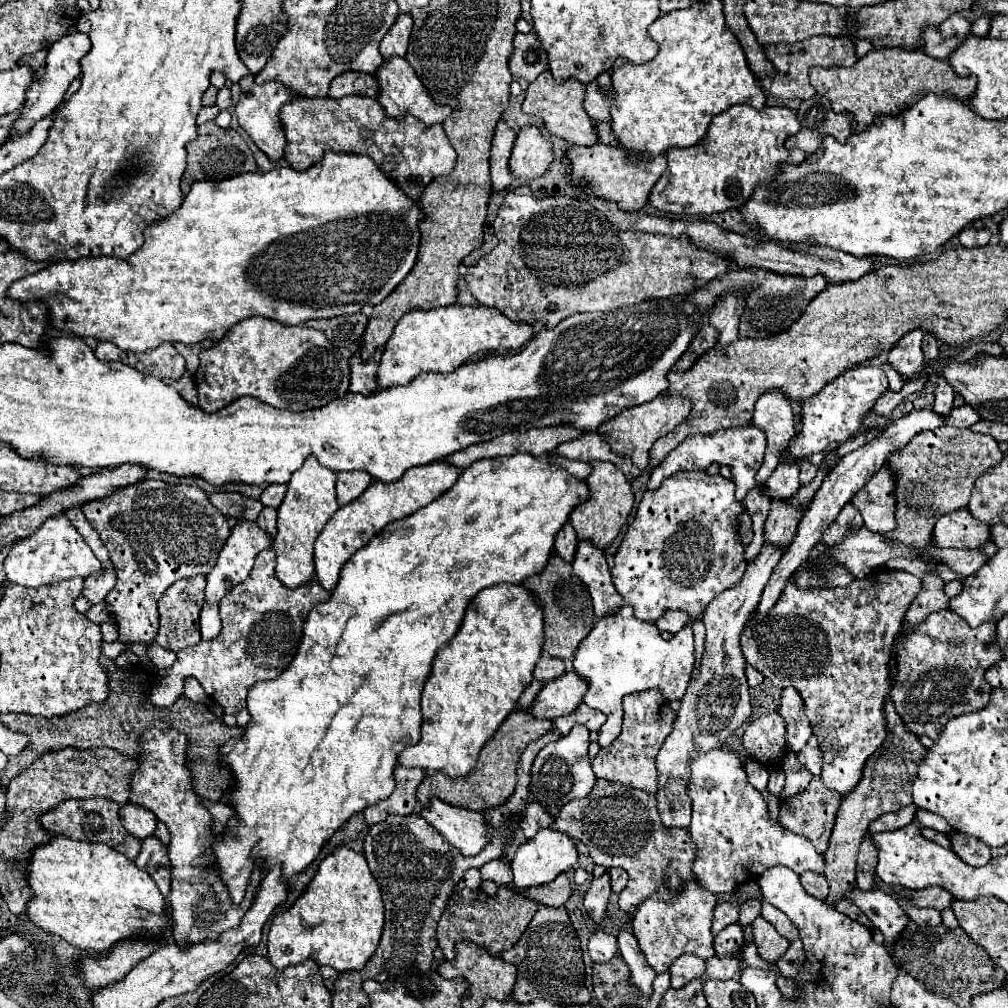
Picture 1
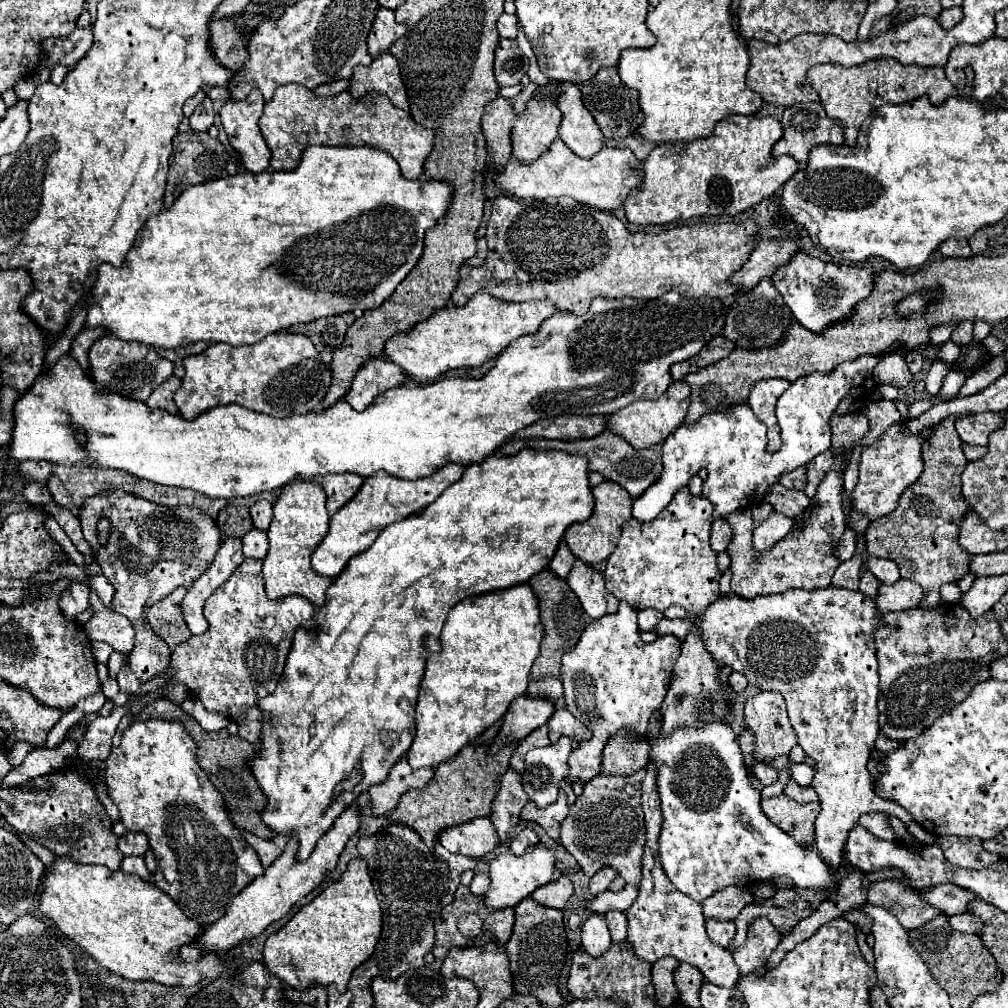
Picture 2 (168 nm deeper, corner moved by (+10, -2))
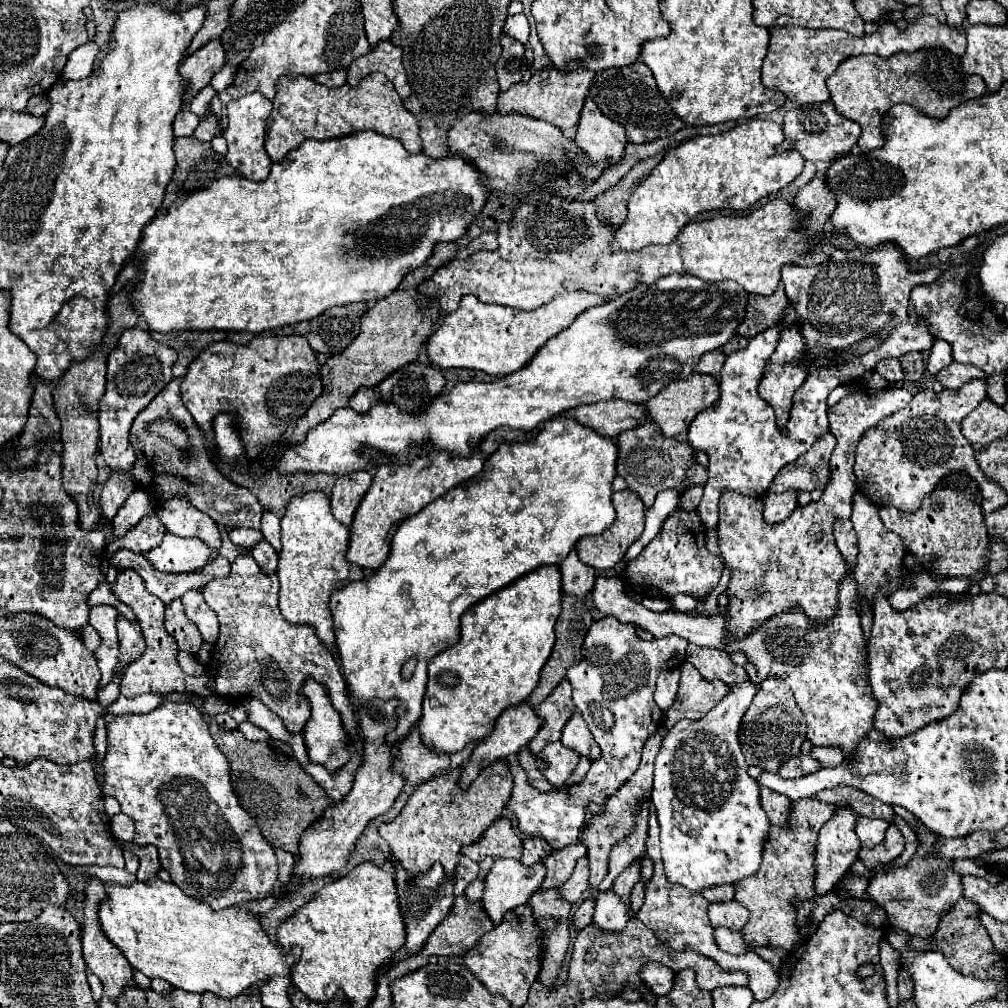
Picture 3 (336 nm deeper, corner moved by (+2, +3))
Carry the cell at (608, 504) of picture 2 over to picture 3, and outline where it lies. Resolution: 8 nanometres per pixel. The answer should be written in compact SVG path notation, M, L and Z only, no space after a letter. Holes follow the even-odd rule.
M620 491L620 493L614 493L612 495L612 503L614 503L614 509L616 509L616 521L612 523L612 527L608 527L608 531L600 533L600 535L594 535L594 537L588 537L588 539L582 539L578 545L576 545L576 551L578 551L578 557L588 565L588 567L594 567L598 571L606 571L606 569L612 569L618 561L622 561L624 553L628 551L628 547L642 535L644 531L644 505L640 501L640 497L632 491Z

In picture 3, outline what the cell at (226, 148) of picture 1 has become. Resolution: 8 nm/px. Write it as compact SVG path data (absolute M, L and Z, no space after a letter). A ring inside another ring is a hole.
M182 137L174 143L176 167L166 187L162 209L168 209L176 199L204 189L210 181L236 173L222 155L212 151L210 143L200 143L194 137Z

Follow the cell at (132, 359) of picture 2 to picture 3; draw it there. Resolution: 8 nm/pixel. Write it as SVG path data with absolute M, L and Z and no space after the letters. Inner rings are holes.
M134 327L122 333L120 345L108 357L108 381L106 393L98 403L100 421L100 453L110 469L132 467L136 455L128 443L128 427L132 419L170 383L172 363L176 361L176 351L166 343L154 341L148 331Z

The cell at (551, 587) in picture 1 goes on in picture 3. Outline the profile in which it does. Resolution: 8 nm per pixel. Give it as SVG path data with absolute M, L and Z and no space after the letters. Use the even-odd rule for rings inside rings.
M564 595L562 597L562 613L560 613L560 617L556 621L556 645L552 649L552 655L550 655L548 663L542 667L542 675L540 675L538 687L532 691L532 695L526 701L532 709L536 709L554 691L554 687L560 681L566 679L566 669L568 667L580 663L580 657L582 657L580 649L582 649L584 637L586 637L586 633L588 633L588 629L590 629L592 623L594 623L594 619L592 619L586 603L584 603L584 599L576 599L574 595Z

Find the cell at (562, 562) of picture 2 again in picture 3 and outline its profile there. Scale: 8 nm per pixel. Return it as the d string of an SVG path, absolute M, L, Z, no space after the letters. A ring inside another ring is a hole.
M576 549L570 551L570 555L564 559L560 565L562 571L562 591L566 595L576 595L584 599L592 589L594 589L594 579L596 579L596 569L586 567L580 559Z

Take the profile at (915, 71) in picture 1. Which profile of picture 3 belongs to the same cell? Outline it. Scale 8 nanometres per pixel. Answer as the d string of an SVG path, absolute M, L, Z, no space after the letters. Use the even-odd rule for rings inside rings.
M942 47L918 49L914 53L894 53L890 57L850 57L844 63L840 63L834 75L826 79L826 85L830 89L836 111L862 127L858 147L864 153L882 147L882 119L888 113L888 109L896 103L908 103L934 119L944 119L948 117L950 109L970 99L978 99L986 93L982 77L968 73L964 77L960 57Z

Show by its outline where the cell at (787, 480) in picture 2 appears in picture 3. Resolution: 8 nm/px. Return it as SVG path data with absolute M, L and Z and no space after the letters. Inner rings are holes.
M832 433L822 435L809 451L796 459L796 463L788 463L788 467L782 467L768 493L784 493L790 489L824 491L830 481L830 458L835 446L836 438Z

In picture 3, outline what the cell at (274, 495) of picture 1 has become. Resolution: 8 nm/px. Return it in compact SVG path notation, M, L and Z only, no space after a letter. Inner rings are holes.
M264 513L260 531L264 539L276 549L276 553L280 553L280 517L276 513Z

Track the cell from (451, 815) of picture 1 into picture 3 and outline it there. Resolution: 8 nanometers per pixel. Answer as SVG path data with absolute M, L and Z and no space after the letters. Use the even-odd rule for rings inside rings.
M496 819L492 827L478 839L478 843L472 843L464 847L462 855L470 857L472 861L480 863L484 857L522 857L522 839L514 831L510 819Z

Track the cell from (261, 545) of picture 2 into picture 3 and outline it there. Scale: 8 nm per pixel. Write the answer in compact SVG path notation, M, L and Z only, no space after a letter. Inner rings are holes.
M266 539L260 541L260 545L256 545L252 549L252 557L254 557L254 561L258 563L258 567L264 575L274 575L276 573L278 555L276 555L276 551L272 551L272 545Z

